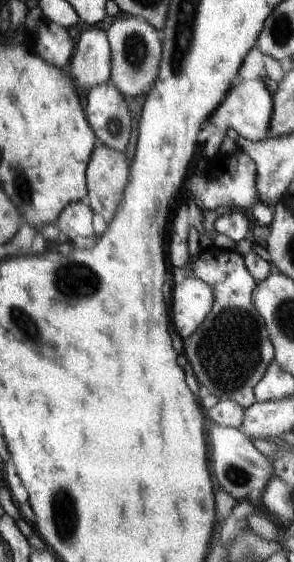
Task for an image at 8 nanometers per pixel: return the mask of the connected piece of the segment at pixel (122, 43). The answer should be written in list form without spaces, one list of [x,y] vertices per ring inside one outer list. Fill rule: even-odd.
[[[117,16],[106,31],[111,49],[110,81],[125,97],[140,98],[148,93],[159,74],[159,63],[163,50],[161,32],[146,20],[134,16]]]

